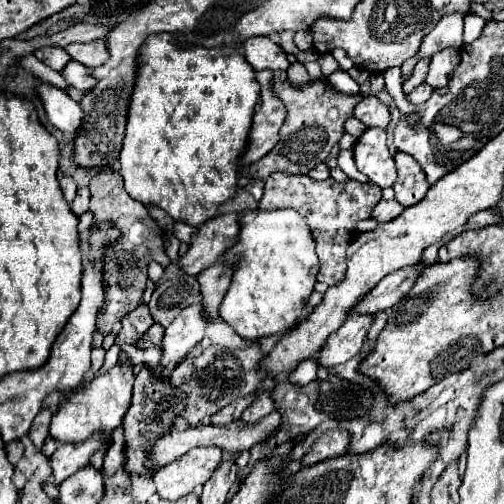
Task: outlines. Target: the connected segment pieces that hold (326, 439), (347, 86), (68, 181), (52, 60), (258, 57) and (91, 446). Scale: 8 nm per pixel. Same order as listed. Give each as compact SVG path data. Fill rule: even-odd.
M332 429L326 431L314 445L312 449L302 457L302 467L306 465L316 465L320 461L326 461L330 457L338 457L348 453L350 447L350 433L346 429Z
M336 71L334 75L328 77L328 83L338 89L340 93L346 93L346 95L356 95L360 93L360 85L346 73L346 71Z
M64 177L62 181L60 181L60 187L62 187L62 193L64 193L64 197L66 197L66 201L68 203L72 203L72 199L74 199L74 195L76 195L76 183L74 183L74 179L72 177Z
M42 47L42 49L38 49L34 55L36 55L44 65L52 67L54 71L60 71L60 69L70 61L70 57L66 55L66 51L64 51L62 47Z
M270 37L248 39L242 45L242 49L244 49L246 61L252 65L254 71L262 71L262 69L270 69L270 71L282 69L284 71L290 65L282 47L278 47Z
M90 437L84 443L66 443L60 445L54 455L50 457L50 469L56 479L56 485L60 485L66 477L74 475L78 469L88 465L90 455L102 447L100 437Z

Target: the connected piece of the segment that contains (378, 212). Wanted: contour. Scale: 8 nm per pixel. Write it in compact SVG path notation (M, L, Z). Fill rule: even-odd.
M382 199L382 201L376 205L376 209L374 209L372 217L374 217L374 219L378 219L380 223L384 223L384 221L390 221L390 219L398 217L398 215L402 213L402 209L404 209L404 207L402 207L396 199L392 199L392 201Z

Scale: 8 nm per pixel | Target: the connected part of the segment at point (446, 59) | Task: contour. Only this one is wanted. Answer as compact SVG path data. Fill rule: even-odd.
M449 47L446 51L440 51L432 57L430 61L430 69L428 69L428 77L426 77L426 83L434 89L442 89L442 87L448 87L452 75L456 73L458 65L460 65L460 48Z

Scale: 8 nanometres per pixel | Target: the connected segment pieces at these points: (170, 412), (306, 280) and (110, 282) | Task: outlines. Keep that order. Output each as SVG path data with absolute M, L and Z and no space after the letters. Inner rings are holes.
M144 365L140 373L136 375L134 383L134 395L132 405L124 417L124 451L126 451L126 473L128 475L142 475L152 477L154 473L150 467L146 467L146 451L150 451L150 443L158 439L158 435L164 435L166 431L172 431L176 417L182 415L186 409L186 395L178 391L178 387L170 385L170 381L164 381L164 377L156 377L154 369L150 365Z
M278 209L278 211L248 211L242 213L240 221L240 237L238 243L226 253L226 261L236 263L236 273L232 285L226 293L226 299L220 305L220 317L232 325L232 329L244 341L258 341L270 335L282 335L292 325L296 325L298 317L306 313L308 297L316 285L318 273L318 257L314 251L314 239L310 237L310 227L294 209Z
M98 173L90 183L90 211L94 215L94 223L112 223L122 231L118 243L106 247L104 259L104 307L98 313L98 331L102 335L116 333L120 329L122 319L142 303L142 295L148 281L148 263L158 261L168 267L172 261L164 251L164 231L150 217L148 207L130 199L124 189L124 181L116 173Z

